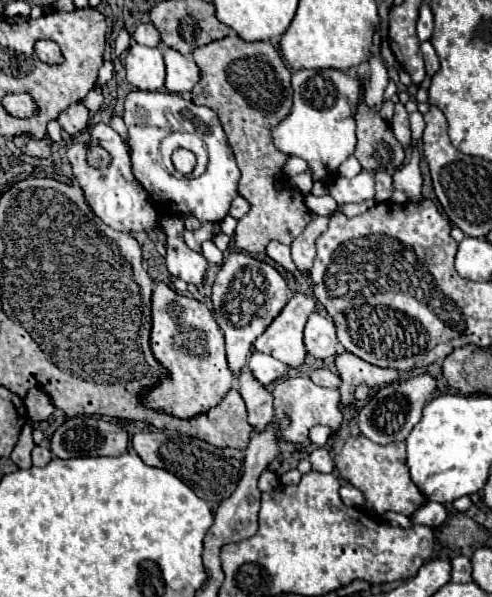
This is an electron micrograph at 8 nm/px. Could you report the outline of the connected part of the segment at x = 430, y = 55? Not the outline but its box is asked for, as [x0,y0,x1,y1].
[422,41,440,75]

